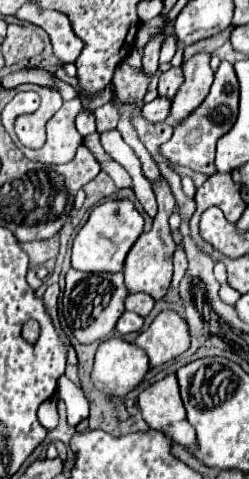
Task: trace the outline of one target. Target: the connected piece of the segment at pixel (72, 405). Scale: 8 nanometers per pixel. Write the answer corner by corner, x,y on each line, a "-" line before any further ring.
60,376
58,378
56,398
66,404
70,426
76,426
84,418
88,418
88,400
86,400
82,388
76,386
74,382
70,382
66,376

